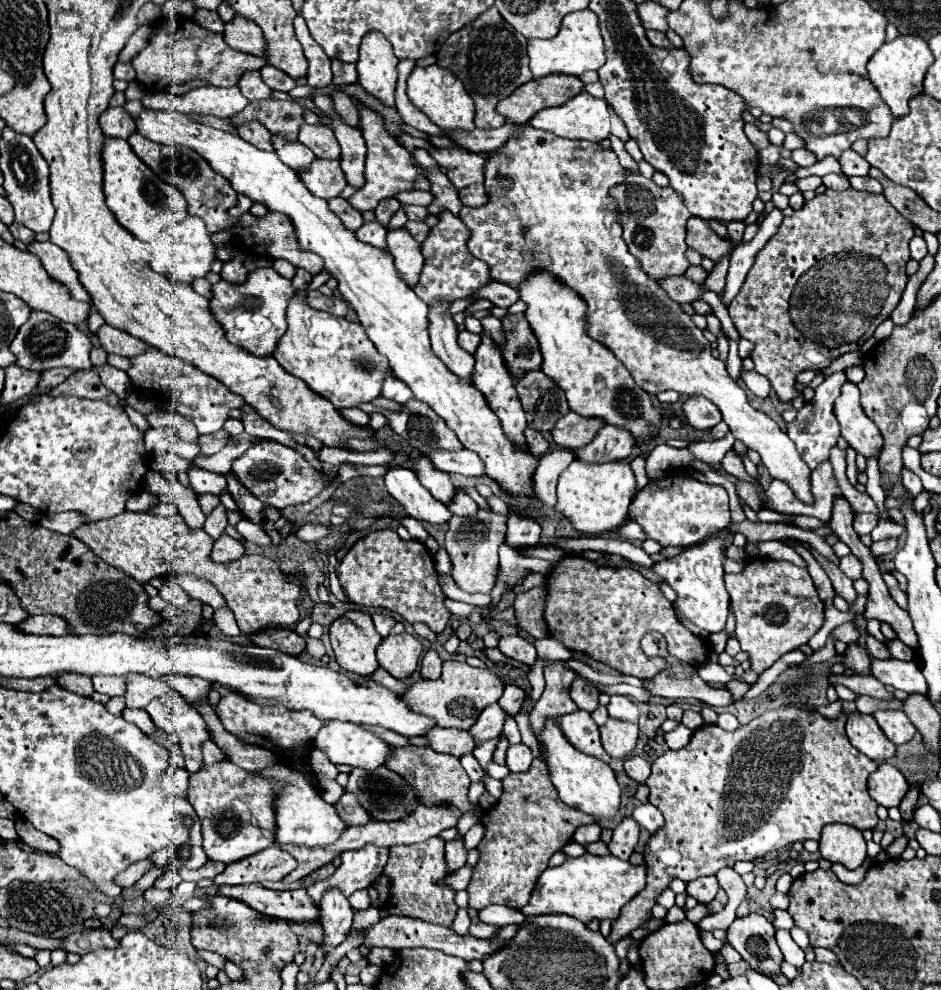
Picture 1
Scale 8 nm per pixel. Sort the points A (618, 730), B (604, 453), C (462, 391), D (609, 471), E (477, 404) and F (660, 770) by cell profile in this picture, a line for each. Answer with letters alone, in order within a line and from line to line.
A
B
C E
D
F

